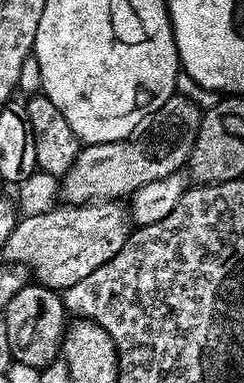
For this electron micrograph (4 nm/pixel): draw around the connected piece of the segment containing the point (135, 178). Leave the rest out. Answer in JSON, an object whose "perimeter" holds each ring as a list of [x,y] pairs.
{"perimeter":[[[173,93],[151,112],[147,124],[148,135],[137,134],[109,143],[81,146],[74,165],[70,165],[70,169],[62,176],[63,202],[71,205],[120,201],[133,195],[142,185],[150,185],[150,181],[162,181],[162,177],[170,177],[170,173],[180,171],[194,149],[201,114],[202,107],[194,100]]]}

